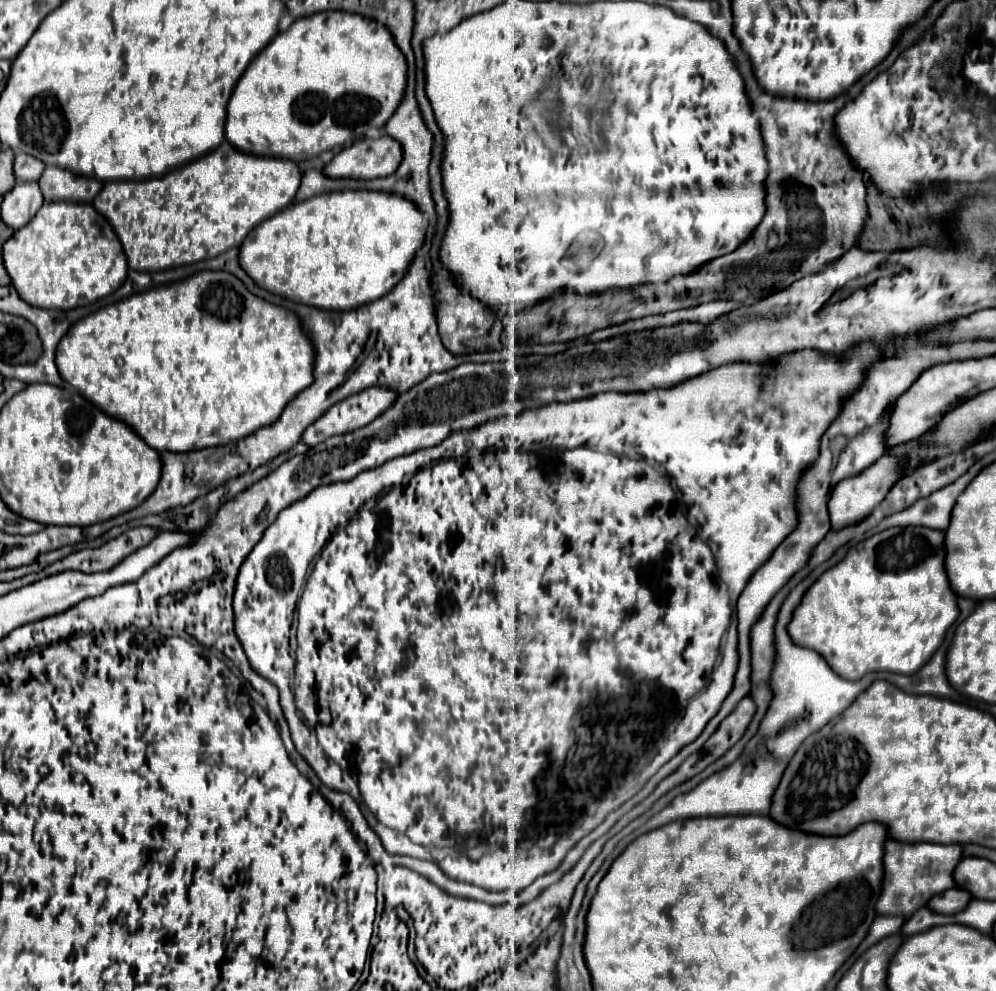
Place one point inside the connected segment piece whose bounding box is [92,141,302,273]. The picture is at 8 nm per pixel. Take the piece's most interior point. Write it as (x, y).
(202, 209)

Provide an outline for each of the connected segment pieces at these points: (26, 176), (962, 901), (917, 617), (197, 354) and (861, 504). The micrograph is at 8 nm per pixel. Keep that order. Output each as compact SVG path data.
M18 153L14 159L14 175L18 181L38 181L44 171L44 163L32 155Z
M952 887L948 891L942 891L940 895L934 895L934 899L930 899L928 907L932 911L940 911L940 913L946 913L946 915L952 915L952 913L958 913L966 907L966 903L970 903L972 895L964 889L958 889L958 887Z
M892 527L860 541L806 591L788 625L790 637L796 645L818 651L848 681L858 681L872 671L914 675L930 661L960 615L958 595L950 587L944 557L944 531L930 527Z
M198 271L186 279L158 285L148 291L134 293L114 305L108 305L86 319L80 319L70 327L66 333L66 339L58 345L56 351L56 365L64 381L68 381L74 389L78 389L88 401L96 403L102 411L106 411L110 417L124 421L130 425L150 447L158 451L192 451L200 447L200 441L204 443L230 443L238 441L246 435L252 435L258 431L258 427L266 427L268 423L274 423L274 419L282 413L282 407L302 391L302 387L310 387L314 383L314 347L310 347L310 339L306 339L306 331L298 327L298 319L286 311L286 307L274 305L264 301L262 297L256 297L246 289L246 285L228 271Z
M882 455L874 465L870 465L866 471L862 471L856 477L848 477L844 481L840 481L830 497L828 503L828 511L830 511L830 523L832 523L832 531L840 531L842 527L850 527L854 523L860 523L862 519L866 519L866 515L870 515L870 511L874 511L874 507L878 507L878 503L886 497L886 493L890 491L890 487L900 479L898 475L898 459Z

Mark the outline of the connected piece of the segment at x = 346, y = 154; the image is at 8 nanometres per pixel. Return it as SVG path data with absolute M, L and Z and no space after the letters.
M390 135L362 139L342 149L326 167L328 177L376 179L392 175L402 161L402 145Z

